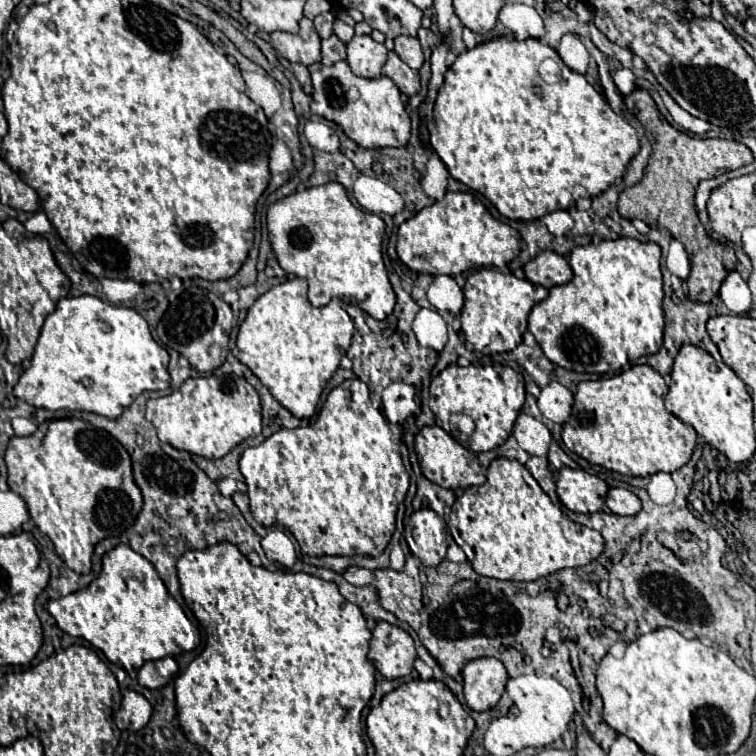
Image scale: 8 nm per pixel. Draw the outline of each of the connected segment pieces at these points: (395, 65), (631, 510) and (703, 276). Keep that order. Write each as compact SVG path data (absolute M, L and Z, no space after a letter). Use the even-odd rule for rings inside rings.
M394 51L388 53L388 59L386 59L384 67L382 67L382 75L390 77L390 79L396 83L396 87L398 87L404 95L408 95L408 97L416 95L418 89L420 89L418 73L412 71Z
M622 487L608 489L604 503L616 515L636 515L640 511L640 507L642 507L640 499L632 491L622 489Z
M634 89L628 97L624 97L624 103L642 121L646 137L648 141L652 141L652 155L642 181L620 193L618 213L630 221L640 219L649 226L656 225L668 229L674 239L680 239L690 255L690 277L686 279L688 299L696 303L708 303L714 295L718 295L724 277L736 269L736 255L724 251L720 243L714 243L708 237L706 229L702 227L696 215L694 189L702 179L710 179L738 169L742 165L748 165L754 161L754 157L750 149L742 143L728 139L696 139L688 133L674 129L660 115L654 99L644 89Z

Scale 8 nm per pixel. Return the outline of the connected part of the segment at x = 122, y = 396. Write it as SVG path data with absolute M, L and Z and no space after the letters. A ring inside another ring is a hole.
M92 295L64 297L56 303L56 311L46 317L30 367L22 373L14 387L14 395L26 403L50 411L74 409L88 411L108 419L116 419L142 391L160 391L170 387L168 353L150 335L146 319L134 309L104 303Z

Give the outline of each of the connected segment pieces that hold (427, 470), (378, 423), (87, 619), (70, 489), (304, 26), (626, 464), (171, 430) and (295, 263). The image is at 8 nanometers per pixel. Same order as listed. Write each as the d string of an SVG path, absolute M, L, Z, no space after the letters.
M422 427L416 435L416 455L422 467L422 473L428 481L444 487L444 489L468 489L472 485L482 485L486 481L486 469L478 463L476 455L470 449L464 449L456 443L442 427Z
M348 379L344 381L342 385L338 385L326 399L324 407L320 409L320 415L318 419L308 425L306 429L302 429L304 433L298 435L296 429L280 429L278 433L274 433L272 437L268 437L264 443L256 445L256 447L250 447L242 453L242 459L240 459L240 471L246 479L246 487L248 487L248 497L250 497L250 511L254 515L254 519L264 525L264 527L282 527L282 529L288 529L296 541L300 543L300 549L302 553L306 555L312 555L312 557L322 557L322 555L368 555L368 557L376 557L376 555L382 555L382 551L386 549L392 533L394 533L394 521L396 521L396 511L398 511L398 503L404 501L404 495L408 491L408 473L404 469L404 463L402 463L402 457L400 457L400 449L398 445L392 441L392 433L390 433L390 427L388 427L388 421L386 417L372 405L370 401L370 391L366 387L364 381L360 379Z
M124 543L104 553L102 571L86 589L68 595L68 599L50 601L48 611L64 633L84 637L128 673L138 671L146 661L192 651L200 643L200 631L170 597L154 565Z
M56 419L56 421L48 421L48 423L42 423L38 425L38 431L28 435L28 437L12 437L10 443L8 443L8 449L6 449L6 455L4 455L4 461L6 461L6 467L8 467L8 487L12 491L16 491L24 503L28 503L28 513L32 517L32 521L36 523L36 527L46 533L52 543L54 543L54 549L58 553L58 557L76 573L80 575L86 575L90 573L90 559L92 559L92 553L94 553L94 545L106 537L116 537L120 533L124 533L138 517L140 509L142 509L142 495L140 495L140 489L136 487L134 479L132 479L132 463L130 463L130 455L128 451L106 431L102 429L96 429L92 427L90 423L82 421L82 419Z
M306 17L300 21L298 33L284 33L284 31L272 33L270 45L280 57L288 59L290 63L312 65L320 61L320 37L312 21Z
M634 365L610 379L582 381L574 393L574 409L564 423L562 441L588 463L622 475L644 477L658 471L672 473L690 461L694 437L688 437L690 427L686 423L666 411L666 393L668 387L662 375L650 365Z
M224 375L224 377L198 377L186 379L182 387L166 397L146 401L146 419L156 427L158 437L180 451L188 451L206 459L222 459L228 455L238 443L248 437L256 437L262 431L262 417L260 417L260 397L256 389L242 377Z
M340 183L296 191L272 203L266 213L266 225L280 267L288 275L308 281L308 301L314 307L322 307L338 297L358 305L378 321L392 313L396 295L382 261L384 221L374 213L354 207Z

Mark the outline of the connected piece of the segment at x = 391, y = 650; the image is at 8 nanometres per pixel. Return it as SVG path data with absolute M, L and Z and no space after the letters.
M378 621L372 631L368 659L386 679L406 677L416 659L414 639L404 629Z

